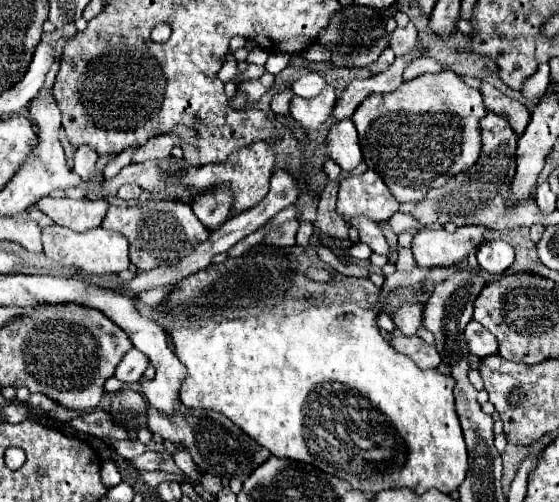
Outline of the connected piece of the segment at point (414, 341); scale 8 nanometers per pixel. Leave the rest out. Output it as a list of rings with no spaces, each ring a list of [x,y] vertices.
[[[398,328],[392,332],[392,346],[416,362],[418,368],[438,368],[440,354],[434,344],[426,344],[418,336],[404,336]]]

